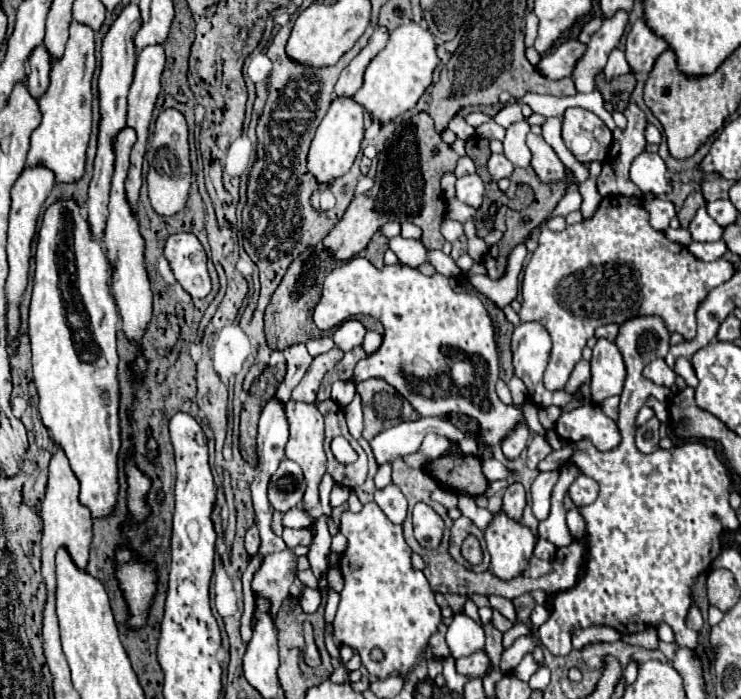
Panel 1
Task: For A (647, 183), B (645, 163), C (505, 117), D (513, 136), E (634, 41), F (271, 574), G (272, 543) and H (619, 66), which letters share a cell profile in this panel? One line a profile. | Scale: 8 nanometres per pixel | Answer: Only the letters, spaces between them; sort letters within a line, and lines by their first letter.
A B
C
D
E
F
G
H

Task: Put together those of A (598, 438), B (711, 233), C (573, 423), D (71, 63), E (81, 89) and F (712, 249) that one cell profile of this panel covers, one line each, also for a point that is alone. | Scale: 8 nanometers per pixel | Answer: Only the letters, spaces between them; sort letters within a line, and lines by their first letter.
A C
B
D E
F

